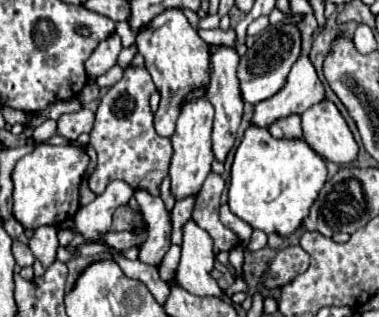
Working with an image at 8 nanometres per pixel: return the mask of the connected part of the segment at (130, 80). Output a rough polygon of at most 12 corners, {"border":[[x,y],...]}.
{"border":[[145,66],[101,98],[93,194],[111,180],[159,194],[173,146],[153,125]]}

